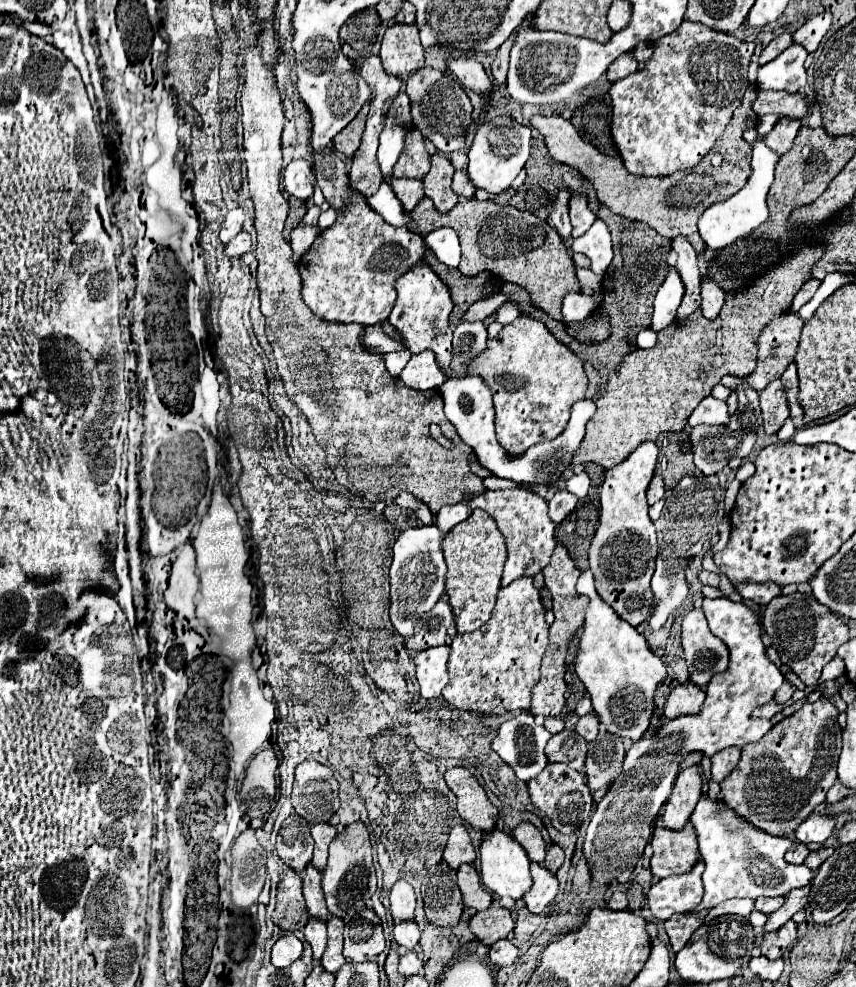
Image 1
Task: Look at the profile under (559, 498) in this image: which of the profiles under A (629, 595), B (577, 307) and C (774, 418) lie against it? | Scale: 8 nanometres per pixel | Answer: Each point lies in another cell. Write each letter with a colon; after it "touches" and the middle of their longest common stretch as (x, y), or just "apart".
A: apart
B: apart
C: apart

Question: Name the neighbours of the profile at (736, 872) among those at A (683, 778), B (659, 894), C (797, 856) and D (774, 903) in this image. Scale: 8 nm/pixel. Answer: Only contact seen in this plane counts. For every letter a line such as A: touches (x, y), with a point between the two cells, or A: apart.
A: touches (695, 806)
B: touches (702, 883)
C: touches (790, 862)
D: touches (769, 896)

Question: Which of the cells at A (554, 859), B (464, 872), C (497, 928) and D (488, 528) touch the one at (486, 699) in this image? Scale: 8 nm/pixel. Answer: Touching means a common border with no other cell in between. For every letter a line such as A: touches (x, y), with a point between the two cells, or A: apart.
A: apart
B: apart
C: apart
D: touches (488, 620)

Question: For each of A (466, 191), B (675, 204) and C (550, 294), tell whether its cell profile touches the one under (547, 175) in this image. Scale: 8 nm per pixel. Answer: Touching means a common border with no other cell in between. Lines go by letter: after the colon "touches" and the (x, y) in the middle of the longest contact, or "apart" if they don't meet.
A: apart
B: touches (549, 153)
C: touches (520, 209)

